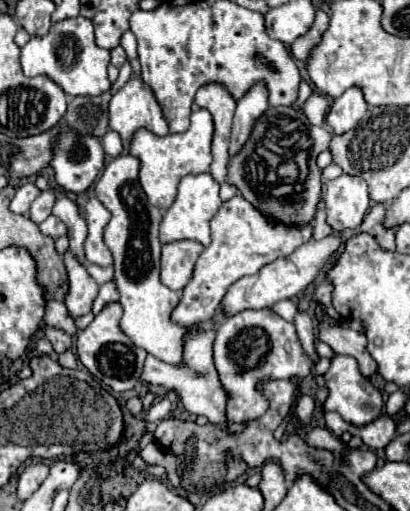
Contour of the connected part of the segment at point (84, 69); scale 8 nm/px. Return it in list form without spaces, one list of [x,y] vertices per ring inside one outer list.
[[[76,16],[66,18],[50,26],[46,36],[32,36],[20,54],[22,70],[26,76],[46,74],[52,78],[66,94],[72,96],[100,96],[110,90],[108,64],[110,52],[96,46],[94,26],[88,18]]]

